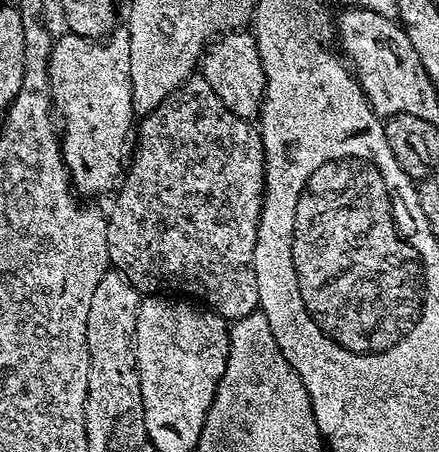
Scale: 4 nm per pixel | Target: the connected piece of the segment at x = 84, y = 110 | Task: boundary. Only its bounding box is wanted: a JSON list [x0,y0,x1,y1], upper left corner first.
[48,25,134,196]

